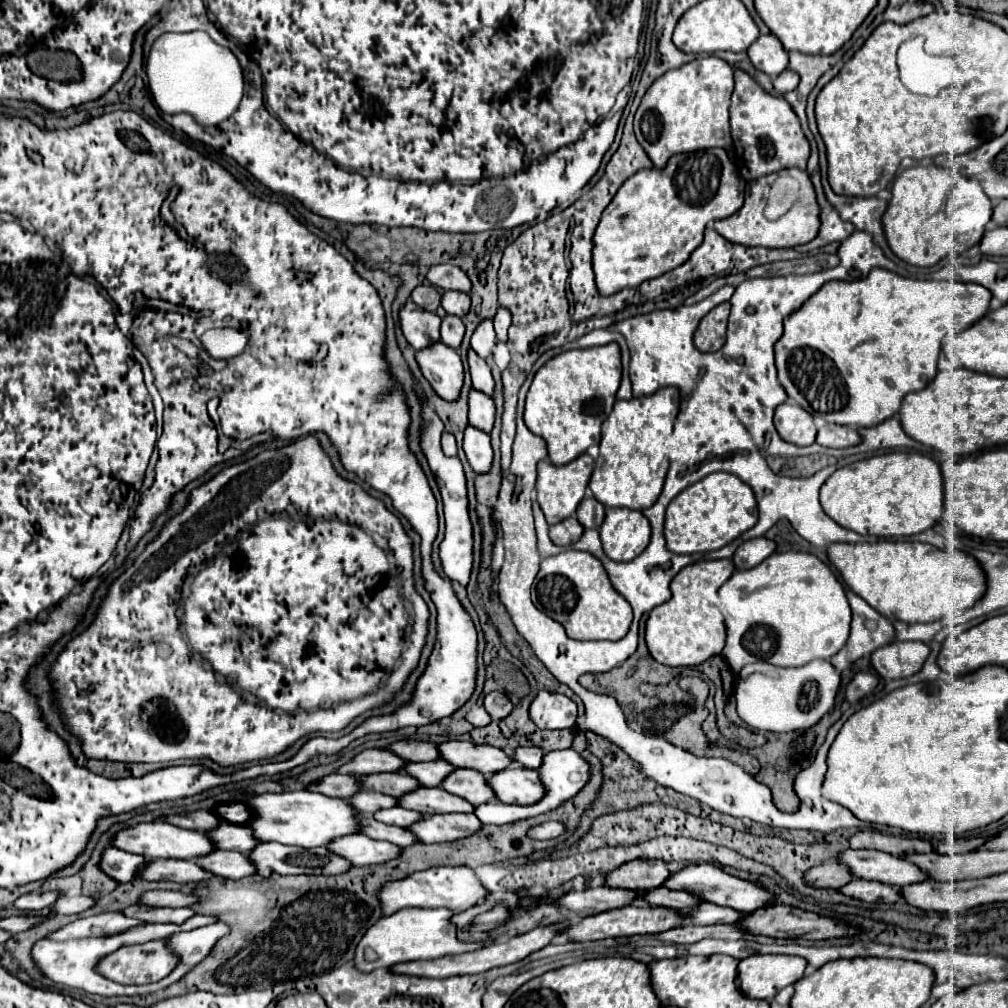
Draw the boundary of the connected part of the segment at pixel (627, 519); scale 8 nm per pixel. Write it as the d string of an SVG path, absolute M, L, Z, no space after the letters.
M607 508L607 516L599 532L605 554L615 562L637 558L651 538L649 520L643 512L629 508Z

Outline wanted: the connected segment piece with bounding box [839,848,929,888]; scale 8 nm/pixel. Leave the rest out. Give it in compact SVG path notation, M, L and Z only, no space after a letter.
M845 850L839 860L849 866L849 870L863 880L877 880L891 886L909 886L915 882L929 880L929 876L907 862L901 856L893 856L879 850Z

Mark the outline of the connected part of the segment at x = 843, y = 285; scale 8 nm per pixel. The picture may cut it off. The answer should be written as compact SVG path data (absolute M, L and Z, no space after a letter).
M873 268L863 280L827 282L801 306L801 310L785 318L785 332L775 344L779 382L791 402L799 404L813 418L855 428L875 426L901 410L905 394L925 388L935 378L947 328L969 328L987 314L991 298L989 290L981 284L913 280L883 268Z

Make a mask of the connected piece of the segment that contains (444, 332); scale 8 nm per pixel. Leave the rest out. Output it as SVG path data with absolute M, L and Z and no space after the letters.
M447 314L443 318L443 324L441 324L441 342L447 344L449 348L457 350L463 342L463 336L465 336L465 326L463 326L461 318Z

